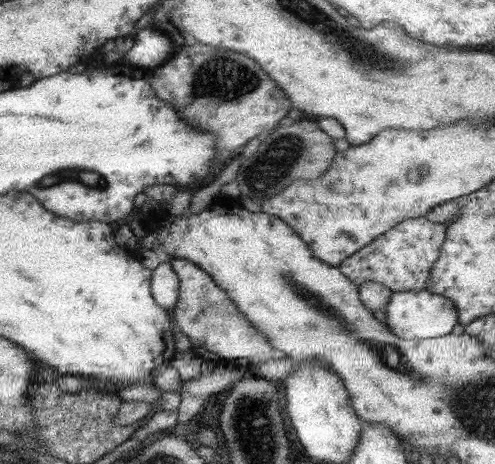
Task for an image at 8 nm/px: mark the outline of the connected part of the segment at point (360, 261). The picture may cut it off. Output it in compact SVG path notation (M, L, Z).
M424 216L403 219L396 223L387 232L356 250L351 256L344 258L338 266L341 274L355 283L357 288L360 282L376 282L386 286L391 291L418 291L425 289L428 270L431 263L437 258L440 246L445 240L445 226L429 222Z

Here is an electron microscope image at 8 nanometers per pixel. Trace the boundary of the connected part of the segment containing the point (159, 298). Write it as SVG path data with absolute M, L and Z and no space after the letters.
M168 262L159 263L152 270L150 293L157 307L167 314L173 312L179 296L178 278Z

